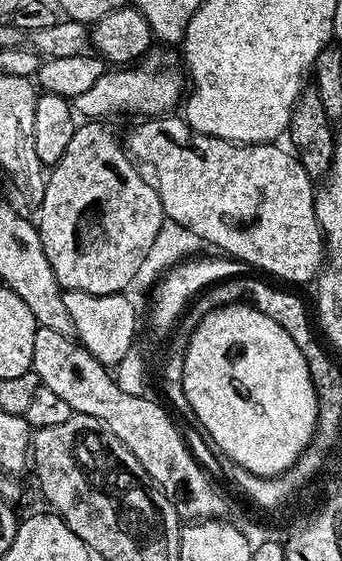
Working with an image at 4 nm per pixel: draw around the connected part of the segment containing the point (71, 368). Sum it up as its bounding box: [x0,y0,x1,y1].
[32,328,226,520]

